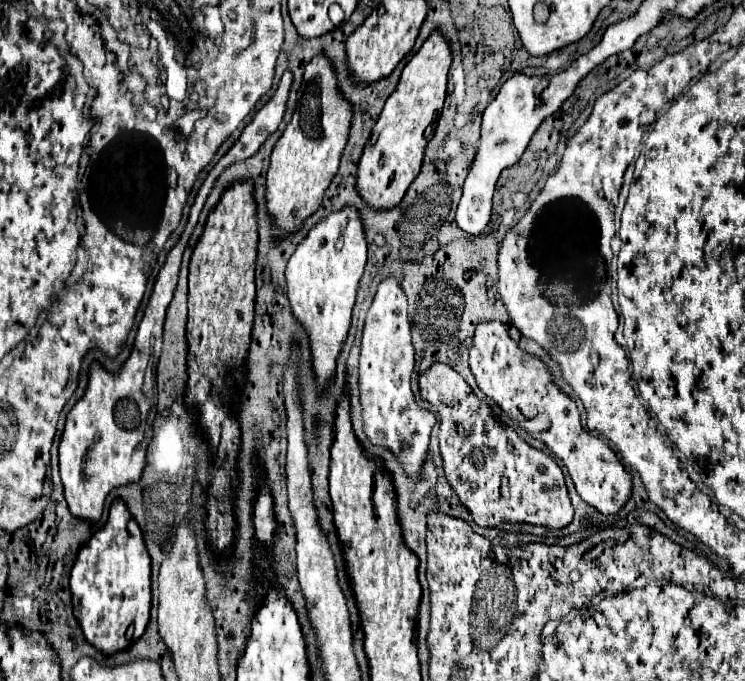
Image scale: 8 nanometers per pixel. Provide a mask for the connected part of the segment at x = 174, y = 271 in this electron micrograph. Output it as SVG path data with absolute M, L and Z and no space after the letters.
M286 70L274 96L266 102L266 106L262 106L256 112L252 122L244 128L240 140L208 172L204 184L198 190L194 206L190 208L188 224L186 224L180 240L176 242L176 246L170 250L166 264L162 266L162 270L156 278L156 284L154 284L150 302L144 310L144 318L140 322L132 352L130 352L128 360L124 362L120 374L108 374L100 364L92 364L92 368L90 368L90 380L88 380L86 394L70 410L68 420L66 420L66 428L64 428L64 434L60 440L60 476L62 476L62 484L64 484L64 496L66 496L66 502L68 502L72 516L76 516L80 520L98 522L100 514L102 514L104 500L110 494L110 490L140 480L140 474L146 466L146 448L148 448L150 438L152 438L152 406L150 406L150 400L144 396L142 386L144 386L148 362L154 356L154 346L162 344L162 326L164 326L164 318L166 318L166 308L168 308L168 304L174 296L176 284L178 284L178 270L180 270L180 262L182 262L182 252L188 244L188 238L190 238L190 234L198 222L200 210L202 210L212 186L216 184L216 178L232 162L242 162L242 160L250 158L266 142L266 138L272 132L276 132L276 128L282 122L284 112L286 112L290 86L292 86L292 72Z

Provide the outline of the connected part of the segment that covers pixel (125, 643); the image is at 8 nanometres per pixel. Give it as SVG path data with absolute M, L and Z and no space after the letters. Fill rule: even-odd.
M116 500L112 504L106 526L80 548L70 572L70 592L74 618L78 620L84 638L94 644L104 656L126 650L144 634L152 600L150 556L144 546L142 530L122 500ZM130 628L134 632L132 640L128 640Z

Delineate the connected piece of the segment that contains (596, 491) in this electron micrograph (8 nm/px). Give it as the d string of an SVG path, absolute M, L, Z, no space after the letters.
M480 322L476 326L470 348L470 370L478 388L498 406L514 406L526 420L548 416L546 426L532 432L532 436L542 440L554 456L562 460L584 502L594 506L600 514L618 514L626 506L632 496L632 474L624 468L614 450L610 450L600 438L582 430L580 412L574 400L552 382L546 366L536 356L518 348L502 322Z

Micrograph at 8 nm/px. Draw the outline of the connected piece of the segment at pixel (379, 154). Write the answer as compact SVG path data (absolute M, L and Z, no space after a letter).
M434 32L418 54L404 66L396 90L388 96L374 128L370 142L364 148L358 170L356 170L356 192L374 210L392 210L418 176L426 142L430 140L430 130L434 126L436 114L442 110L446 98L446 80L452 56L450 46L440 32Z

